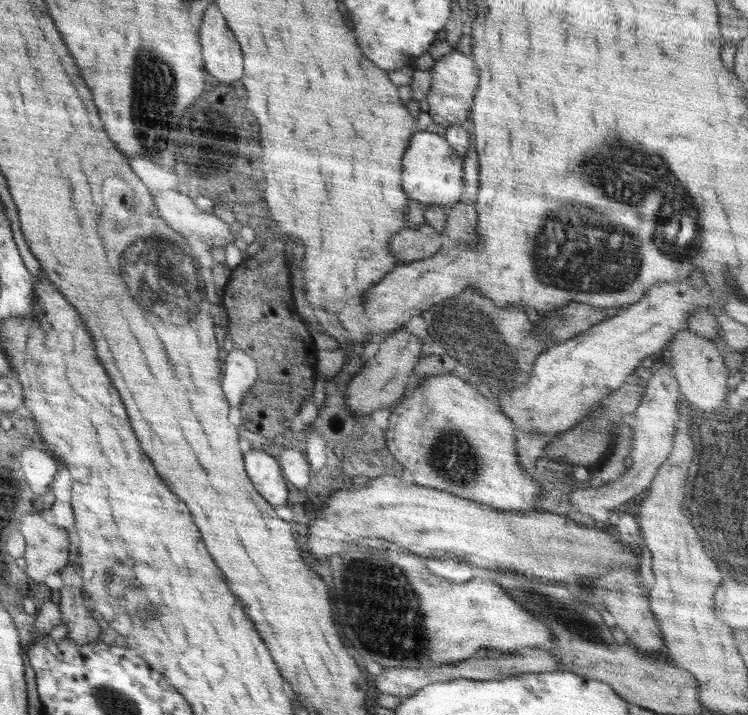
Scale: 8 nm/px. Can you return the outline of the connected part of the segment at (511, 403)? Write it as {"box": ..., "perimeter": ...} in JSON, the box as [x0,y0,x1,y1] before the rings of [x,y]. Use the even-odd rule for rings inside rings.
{"box":[492,278,726,439],"perimeter":[[[690,278],[654,285],[644,293],[642,299],[628,307],[624,306],[622,309],[613,311],[606,320],[595,324],[590,330],[574,336],[573,339],[565,339],[564,342],[550,346],[546,352],[538,356],[526,384],[514,390],[498,392],[492,398],[500,405],[504,415],[514,421],[516,430],[520,429],[524,433],[542,433],[549,439],[554,434],[561,434],[578,424],[580,418],[588,414],[592,404],[596,406],[602,398],[607,398],[623,383],[628,382],[643,359],[650,355],[663,356],[668,344],[674,340],[674,334],[687,330],[686,322],[692,312],[706,310],[715,317],[720,315],[726,301],[714,298],[712,292],[713,288],[708,284],[696,288]]]}

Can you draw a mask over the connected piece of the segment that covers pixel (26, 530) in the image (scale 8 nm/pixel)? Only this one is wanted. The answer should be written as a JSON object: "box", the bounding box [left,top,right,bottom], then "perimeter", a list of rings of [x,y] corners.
{"box":[20,512,75,583],"perimeter":[[[40,512],[26,513],[20,519],[20,532],[27,544],[24,572],[32,581],[43,583],[49,574],[67,566],[70,541],[75,541],[73,532],[47,522]]]}

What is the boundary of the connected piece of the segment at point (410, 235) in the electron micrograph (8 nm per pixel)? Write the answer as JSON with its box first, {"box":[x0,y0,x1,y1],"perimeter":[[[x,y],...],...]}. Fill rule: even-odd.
{"box":[388,223,445,264],"perimeter":[[[424,223],[418,228],[405,228],[396,232],[388,242],[388,249],[398,259],[398,264],[406,264],[430,258],[444,242],[445,234]]]}

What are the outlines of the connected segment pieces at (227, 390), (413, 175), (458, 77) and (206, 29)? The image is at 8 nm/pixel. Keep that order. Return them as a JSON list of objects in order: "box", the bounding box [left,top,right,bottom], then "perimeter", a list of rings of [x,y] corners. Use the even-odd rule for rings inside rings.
[{"box":[221,348,258,408],"perimeter":[[[234,348],[226,357],[226,371],[221,380],[221,387],[230,406],[240,408],[244,396],[252,390],[252,386],[258,380],[256,362],[252,362],[246,352],[240,352],[240,348]]]},{"box":[402,129,464,207],"perimeter":[[[435,129],[417,131],[412,135],[410,146],[402,158],[402,188],[414,201],[429,207],[441,204],[446,207],[456,204],[464,197],[464,165],[463,158],[451,148],[443,136]]]},{"box":[426,49,479,128],"perimeter":[[[454,49],[451,53],[444,54],[440,60],[436,60],[431,71],[433,80],[426,100],[430,105],[427,113],[434,119],[435,126],[440,124],[448,128],[454,124],[466,125],[473,106],[473,96],[479,84],[479,72],[473,58]]]},{"box":[200,6,242,82],"perimeter":[[[210,6],[204,14],[200,44],[208,74],[216,76],[220,82],[234,82],[242,76],[240,44],[236,42],[216,6]]]}]

